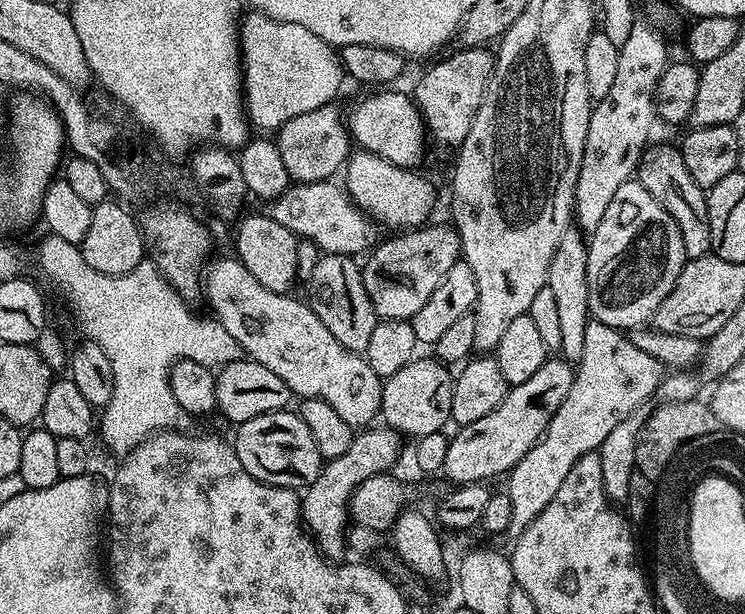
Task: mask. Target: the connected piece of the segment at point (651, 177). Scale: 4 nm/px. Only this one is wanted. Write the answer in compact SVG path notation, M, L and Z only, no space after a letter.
M649 143L640 156L640 166L636 169L635 179L650 194L654 194L654 202L674 218L674 226L678 226L678 234L682 234L682 246L688 260L697 260L709 255L712 251L710 242L710 214L705 189L694 182L690 170L686 170L686 162L682 162L679 147L673 144Z

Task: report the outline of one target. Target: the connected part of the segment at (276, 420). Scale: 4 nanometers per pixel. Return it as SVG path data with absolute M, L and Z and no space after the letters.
M295 411L267 412L258 418L250 418L242 422L235 432L234 447L242 466L252 477L261 480L263 484L303 490L310 486L310 482L314 482L314 478L318 478L322 467L320 451L314 442L314 434L310 434L310 426L306 426L306 422L302 422L302 418Z

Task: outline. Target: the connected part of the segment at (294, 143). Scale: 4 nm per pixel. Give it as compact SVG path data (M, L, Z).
M330 103L318 110L310 110L310 114L298 114L298 118L290 118L290 122L286 122L275 133L278 154L282 154L282 163L295 183L332 180L335 172L343 166L348 151L353 151L354 144L345 117L340 117L336 107L335 103Z

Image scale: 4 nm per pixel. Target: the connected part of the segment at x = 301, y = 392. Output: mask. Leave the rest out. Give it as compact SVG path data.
M228 254L221 260L215 260L202 273L202 296L212 307L211 315L226 326L227 332L244 347L247 359L256 360L266 366L266 370L278 374L293 397L327 402L354 430L371 425L380 411L382 377L370 370L363 355L346 350L346 346L342 346L342 342L338 342L338 338L322 326L322 318L318 318L318 314L314 314L312 307L303 299L295 300L295 295L266 290L266 286L262 286L262 282L258 282L258 278L254 278L254 274L250 274L250 270L246 270L235 255Z

